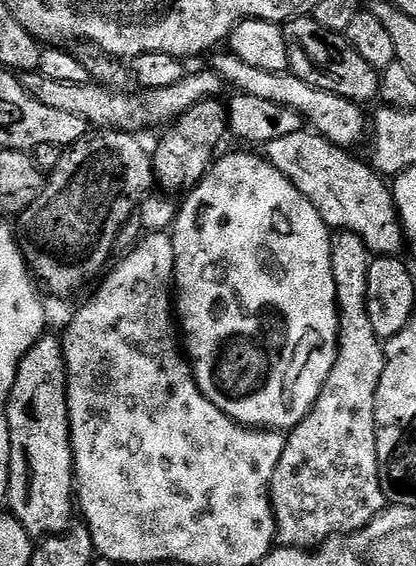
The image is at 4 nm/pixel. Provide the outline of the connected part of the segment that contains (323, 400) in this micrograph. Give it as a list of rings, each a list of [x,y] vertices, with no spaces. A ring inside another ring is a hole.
[[[348,230],[331,235],[331,263],[339,305],[339,350],[313,408],[286,435],[281,460],[271,481],[271,511],[275,514],[275,532],[279,546],[294,546],[296,550],[310,550],[322,546],[338,534],[352,534],[365,528],[388,509],[387,497],[381,492],[377,464],[377,432],[375,431],[375,401],[377,384],[384,368],[384,343],[373,332],[367,311],[367,277],[373,255],[371,249]]]

